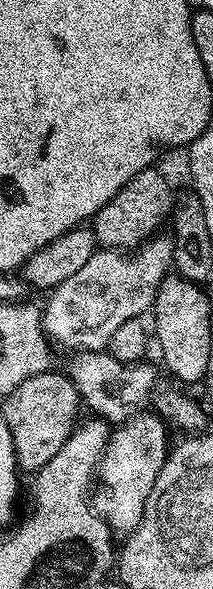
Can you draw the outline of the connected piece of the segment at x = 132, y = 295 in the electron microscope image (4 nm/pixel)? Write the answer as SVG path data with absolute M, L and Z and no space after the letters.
M167 233L156 234L130 253L114 249L96 250L77 273L61 281L46 296L48 297L47 308L45 306L42 308L41 318L48 340L56 348L57 346L64 347L67 353L104 350L107 342L113 337L114 331L121 325L125 325L125 321L139 319L142 311L152 310L157 297L157 289L163 278L172 270L172 257L173 241Z

